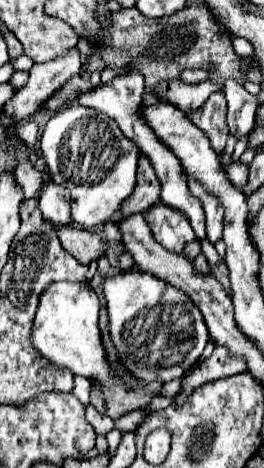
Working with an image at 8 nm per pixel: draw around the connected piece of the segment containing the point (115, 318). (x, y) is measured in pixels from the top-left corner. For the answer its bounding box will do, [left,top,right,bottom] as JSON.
[103,270,209,382]

